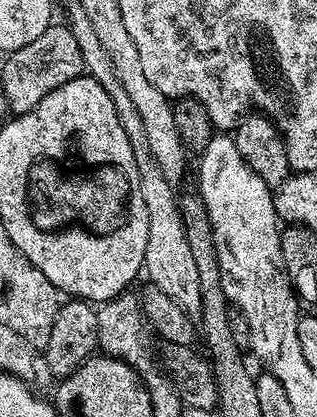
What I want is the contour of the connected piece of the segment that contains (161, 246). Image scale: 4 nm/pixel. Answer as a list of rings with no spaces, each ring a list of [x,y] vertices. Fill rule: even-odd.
[[[95,27],[87,31],[87,41],[79,43],[79,55],[83,55],[85,73],[94,77],[111,95],[111,103],[115,103],[115,111],[119,115],[119,123],[123,123],[123,131],[127,131],[127,139],[133,148],[137,160],[137,170],[141,176],[143,203],[147,203],[147,251],[143,266],[144,276],[148,284],[159,287],[182,309],[190,315],[201,312],[201,292],[199,291],[199,271],[195,268],[195,255],[191,255],[191,246],[187,244],[185,224],[179,210],[179,201],[173,195],[170,178],[155,163],[149,153],[147,135],[143,131],[143,119],[139,119],[139,111],[135,111],[135,103],[131,103],[127,91],[123,91],[123,83],[119,83],[119,75],[115,75],[115,67],[111,67],[111,59],[103,43],[95,41]]]

